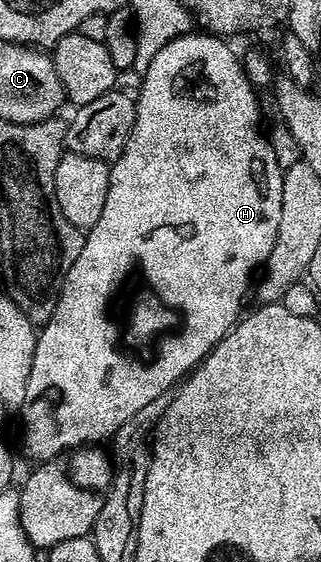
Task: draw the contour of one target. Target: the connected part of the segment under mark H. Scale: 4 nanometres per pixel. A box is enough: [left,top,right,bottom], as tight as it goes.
[18,30,284,461]

